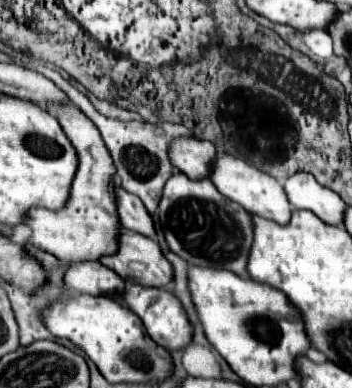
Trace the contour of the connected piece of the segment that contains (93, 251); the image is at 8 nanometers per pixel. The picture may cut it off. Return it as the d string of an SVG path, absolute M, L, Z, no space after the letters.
M67 104L65 108L53 106L51 112L57 116L61 128L73 142L77 156L79 156L79 168L77 176L71 184L71 194L63 208L49 210L49 208L31 208L25 212L23 226L31 228L29 244L33 244L39 250L45 250L53 254L63 264L69 262L83 262L83 260L97 260L101 254L111 254L115 248L115 236L119 226L115 198L111 194L111 186L115 180L115 168L111 162L111 156L101 140L99 130L93 122L85 118L85 114L73 106Z

